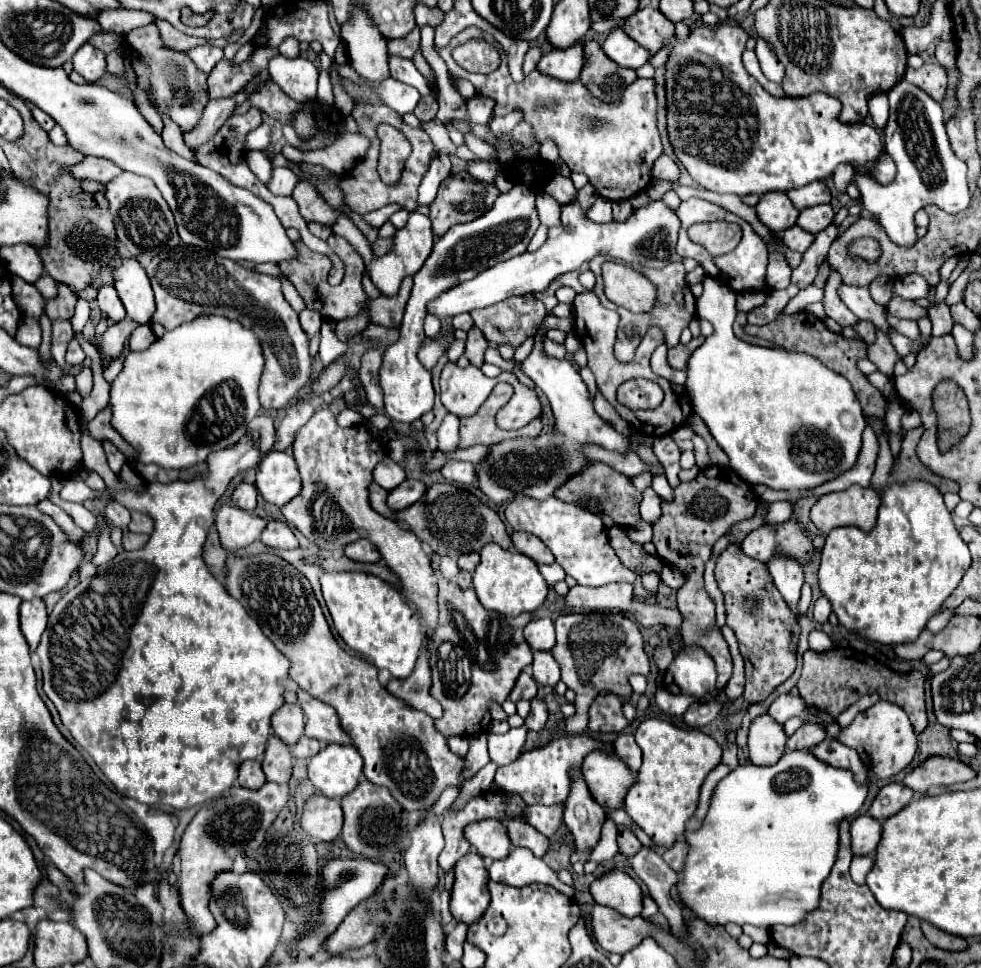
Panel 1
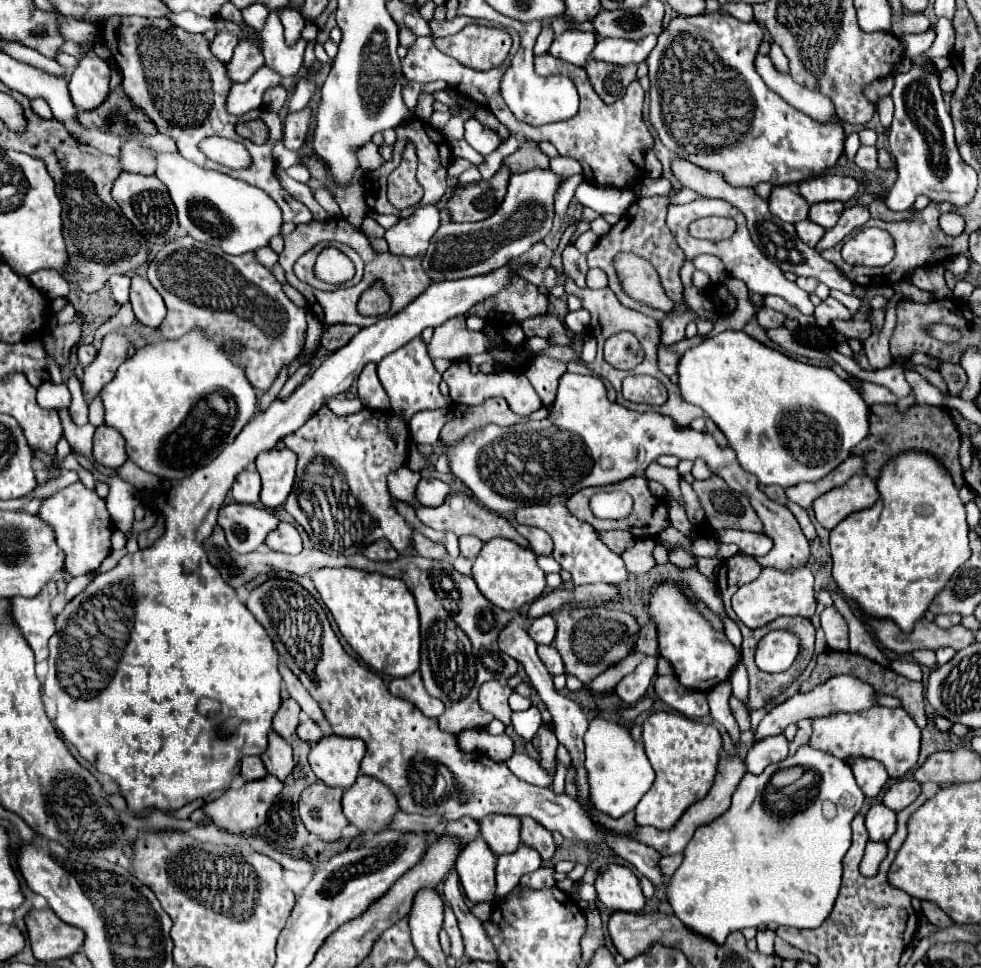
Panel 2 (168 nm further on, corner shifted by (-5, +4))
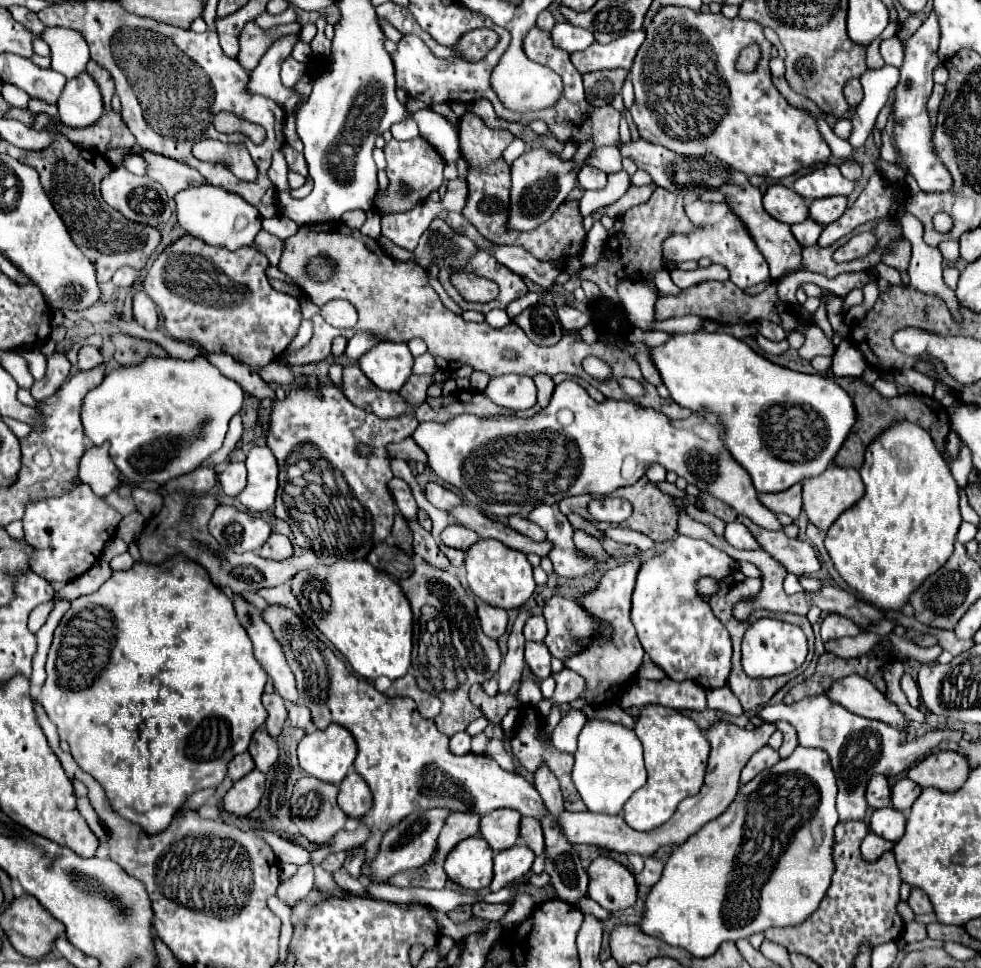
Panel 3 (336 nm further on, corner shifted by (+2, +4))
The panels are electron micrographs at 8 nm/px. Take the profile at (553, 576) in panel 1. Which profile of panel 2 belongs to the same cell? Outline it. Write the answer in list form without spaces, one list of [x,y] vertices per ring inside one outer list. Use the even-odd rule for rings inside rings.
[[[541,556],[541,558],[537,558],[537,562],[539,562],[539,568],[547,574],[549,572],[561,572],[561,564],[553,556]]]

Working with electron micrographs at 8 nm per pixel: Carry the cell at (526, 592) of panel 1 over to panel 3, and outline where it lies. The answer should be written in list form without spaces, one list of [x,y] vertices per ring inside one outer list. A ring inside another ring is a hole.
[[[478,540],[466,550],[466,580],[472,592],[488,602],[490,606],[498,606],[504,610],[520,608],[526,604],[526,600],[532,596],[536,584],[532,578],[532,566],[526,560],[526,556],[514,548],[508,548],[506,544],[498,540]]]

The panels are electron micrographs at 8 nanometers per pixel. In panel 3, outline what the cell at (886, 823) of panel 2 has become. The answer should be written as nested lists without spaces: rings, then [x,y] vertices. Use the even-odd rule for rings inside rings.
[[[894,808],[874,810],[870,818],[870,830],[890,842],[898,842],[906,830],[906,816]]]

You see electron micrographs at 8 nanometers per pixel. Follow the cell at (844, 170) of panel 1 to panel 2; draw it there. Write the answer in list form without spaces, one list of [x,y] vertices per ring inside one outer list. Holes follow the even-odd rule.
[[[857,132],[849,134],[849,136],[847,136],[847,140],[845,140],[845,156],[847,156],[847,160],[849,160],[849,162],[853,162],[853,158],[855,158],[855,154],[857,154],[857,150],[859,150],[859,146],[861,146],[861,142],[859,142]]]

